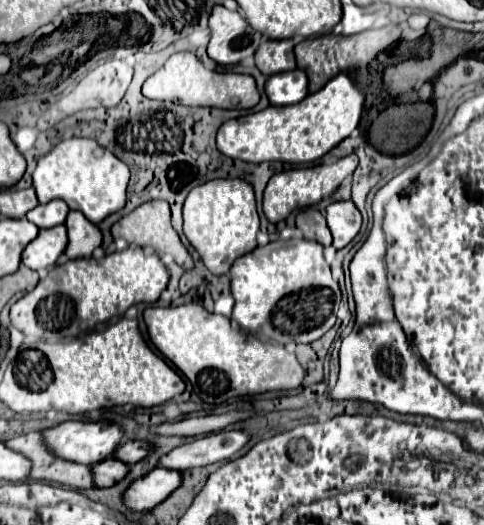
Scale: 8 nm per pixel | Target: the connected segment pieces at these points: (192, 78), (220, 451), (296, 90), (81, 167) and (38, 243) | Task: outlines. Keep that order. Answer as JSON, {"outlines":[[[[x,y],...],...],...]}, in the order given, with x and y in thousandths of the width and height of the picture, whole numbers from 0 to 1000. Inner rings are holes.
{"outlines":[[[[362,101],[345,112],[345,120],[320,135],[295,158],[295,181],[304,189],[357,192],[390,204],[452,204],[452,208],[519,208],[535,196],[535,173],[527,166],[527,150],[519,143],[490,139],[448,139],[428,135],[415,116],[399,101]]],[[[452,821],[424,832],[411,832],[395,844],[382,844],[366,855],[357,855],[349,867],[333,874],[333,890],[345,893],[399,893],[399,890],[424,890],[436,882],[469,878],[490,859],[498,859],[514,844],[514,829],[506,821]]],[[[622,131],[560,143],[548,162],[560,200],[605,200],[634,185],[634,143]]],[[[134,265],[118,272],[97,295],[76,307],[68,326],[68,356],[76,364],[81,387],[105,379],[130,379],[143,398],[167,402],[196,429],[221,410],[254,398],[258,360],[267,345],[267,322],[233,291],[213,284],[196,265]]],[[[134,429],[105,432],[105,436],[85,436],[76,455],[64,459],[52,478],[48,478],[48,501],[60,512],[85,516],[101,512],[122,497],[122,490],[138,474],[138,436]]]]}

